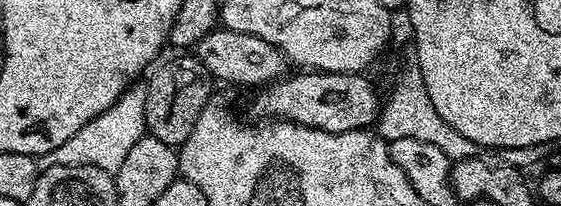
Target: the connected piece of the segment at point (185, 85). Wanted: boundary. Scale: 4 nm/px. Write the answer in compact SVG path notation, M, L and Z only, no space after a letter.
M198 57L175 58L167 62L146 83L145 124L147 134L161 140L161 144L180 147L189 136L193 136L193 128L197 128L197 120L201 120L201 112L212 105L211 73L201 64Z

